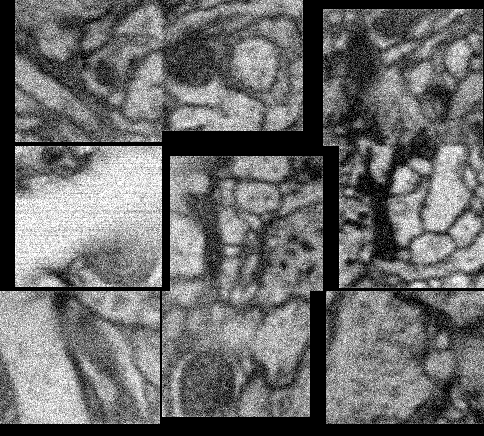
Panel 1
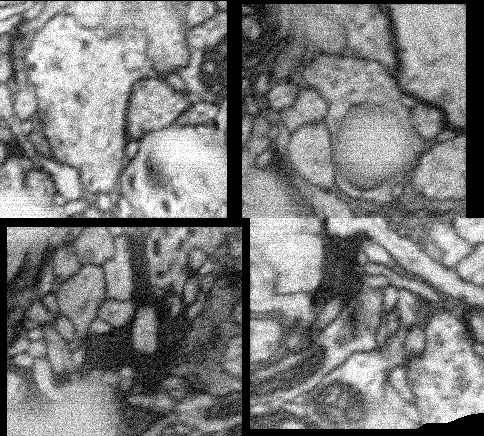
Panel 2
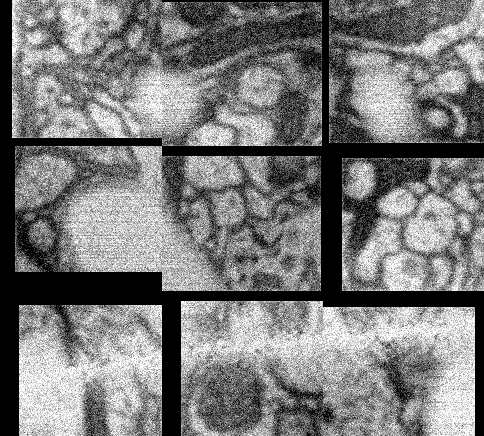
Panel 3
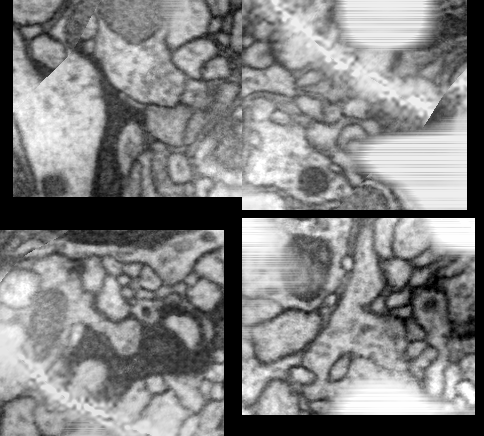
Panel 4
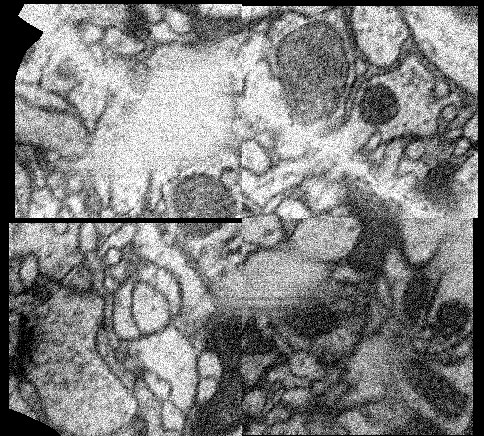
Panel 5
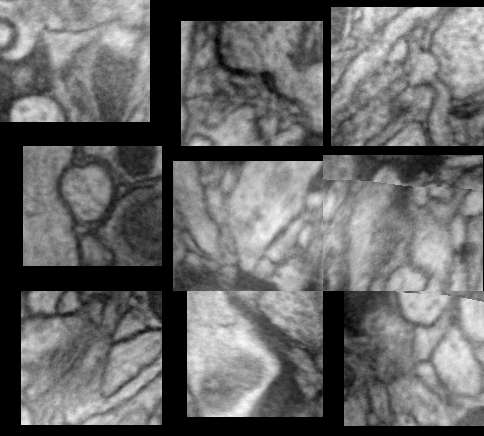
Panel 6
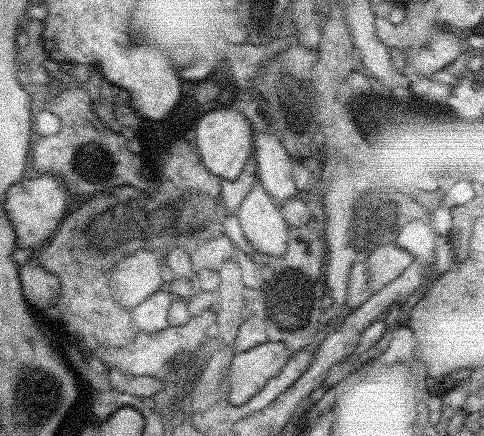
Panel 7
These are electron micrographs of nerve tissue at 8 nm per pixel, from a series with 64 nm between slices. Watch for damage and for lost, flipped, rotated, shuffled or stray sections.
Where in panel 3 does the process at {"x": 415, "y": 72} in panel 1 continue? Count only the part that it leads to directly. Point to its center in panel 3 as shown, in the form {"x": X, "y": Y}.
{"x": 454, "y": 82}

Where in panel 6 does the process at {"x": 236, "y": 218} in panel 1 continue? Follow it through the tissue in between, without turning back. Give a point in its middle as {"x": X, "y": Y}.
{"x": 425, "y": 340}

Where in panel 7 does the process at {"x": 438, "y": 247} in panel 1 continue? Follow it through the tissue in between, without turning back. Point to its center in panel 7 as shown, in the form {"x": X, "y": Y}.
{"x": 386, "y": 266}

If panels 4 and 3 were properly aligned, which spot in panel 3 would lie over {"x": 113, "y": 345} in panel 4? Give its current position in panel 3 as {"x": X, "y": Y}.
{"x": 366, "y": 137}

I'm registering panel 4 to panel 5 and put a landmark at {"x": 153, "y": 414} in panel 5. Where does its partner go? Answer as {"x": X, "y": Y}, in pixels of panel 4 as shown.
{"x": 210, "y": 420}

